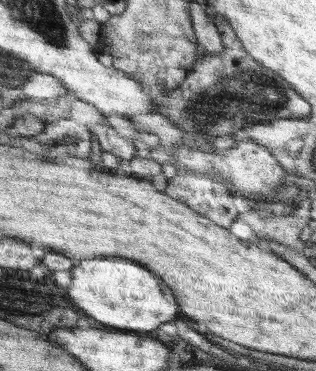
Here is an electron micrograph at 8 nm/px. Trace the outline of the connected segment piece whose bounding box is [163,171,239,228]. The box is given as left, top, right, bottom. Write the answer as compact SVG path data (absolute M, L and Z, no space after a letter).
M180 171L168 180L163 192L178 199L178 202L186 203L186 206L218 223L218 226L228 228L232 220L239 216L233 195L226 186L214 178L194 171Z

